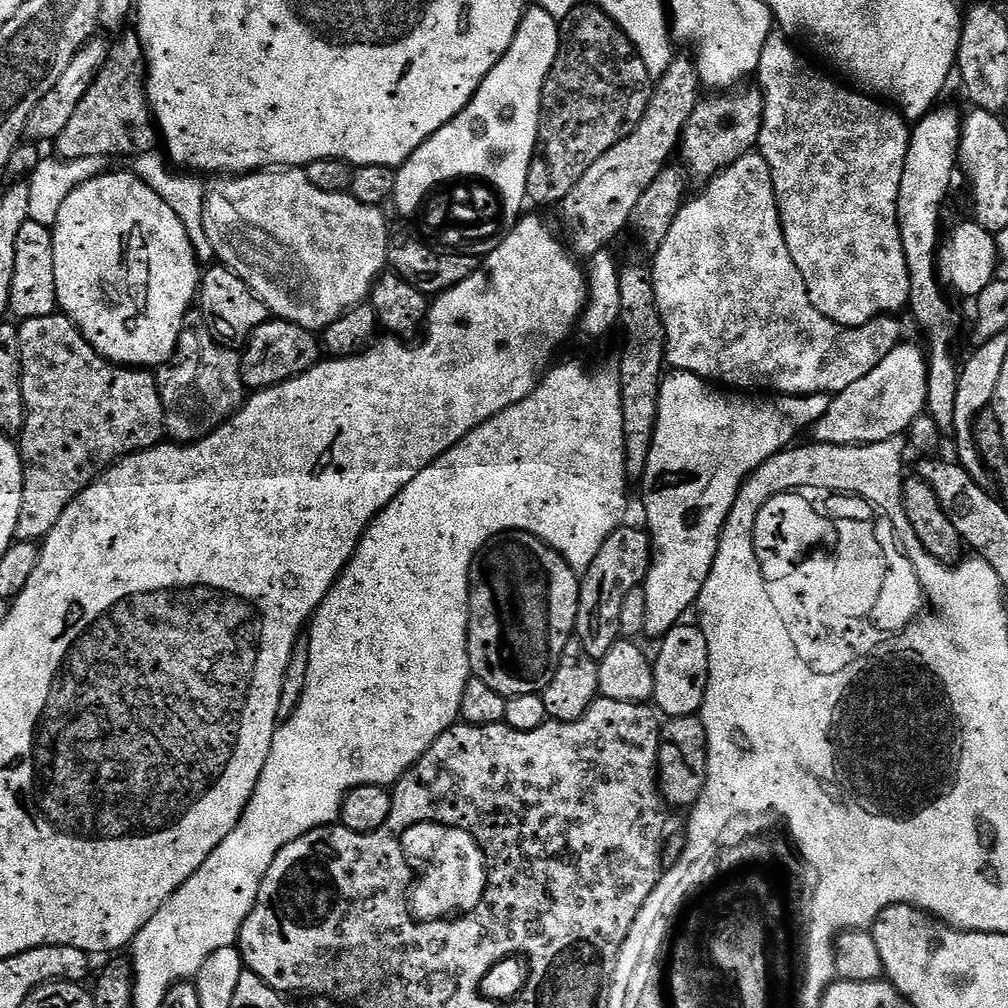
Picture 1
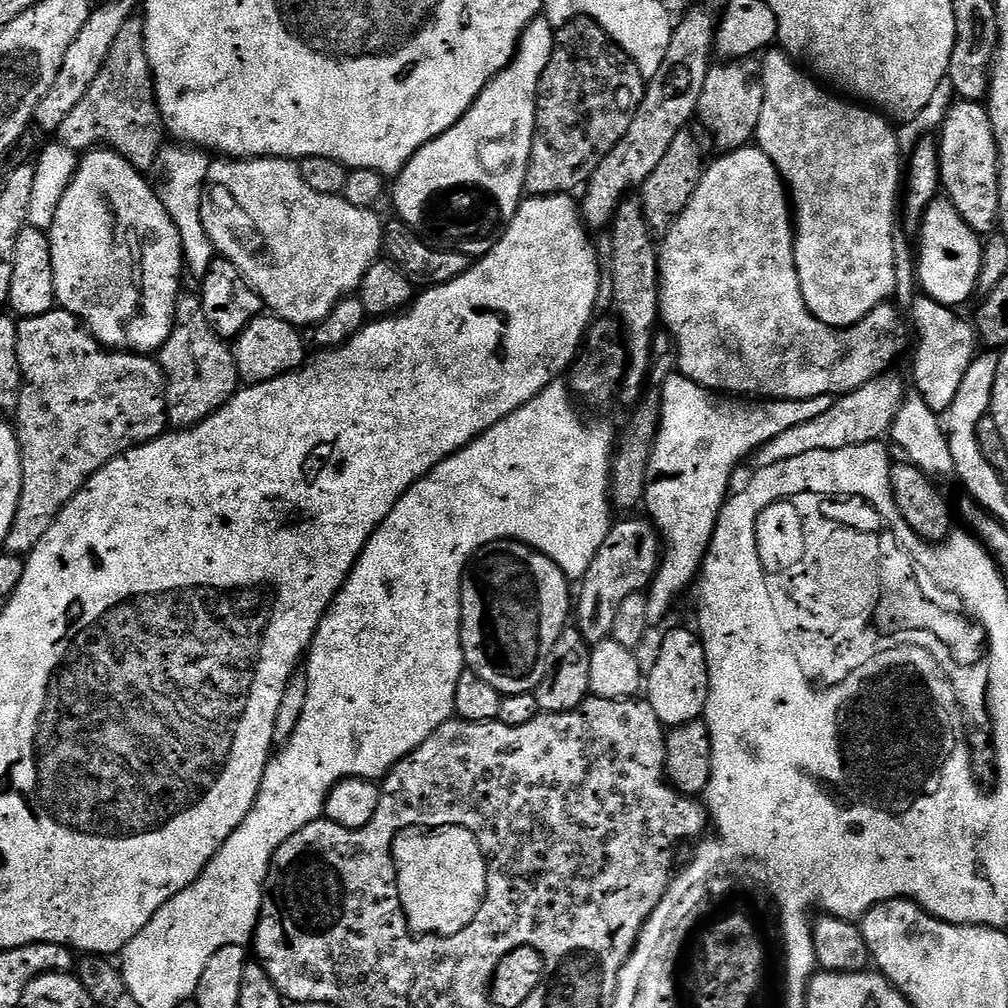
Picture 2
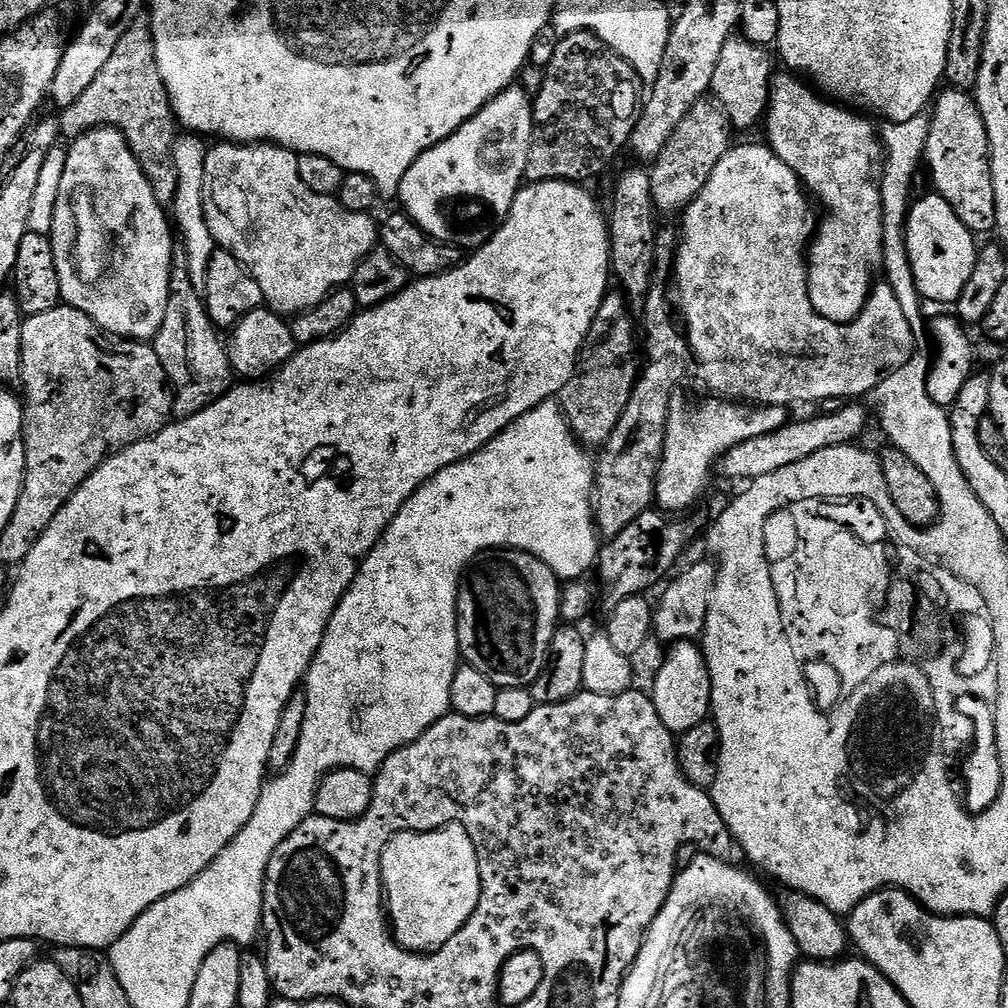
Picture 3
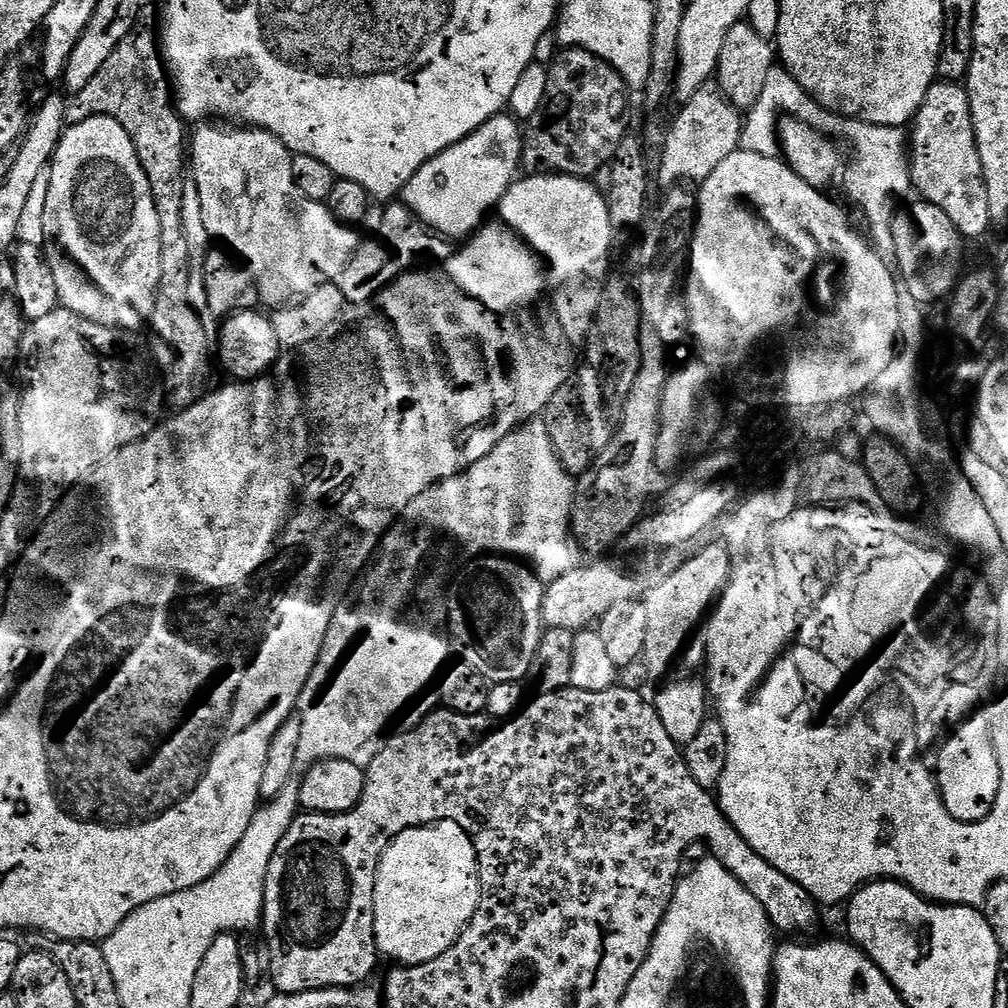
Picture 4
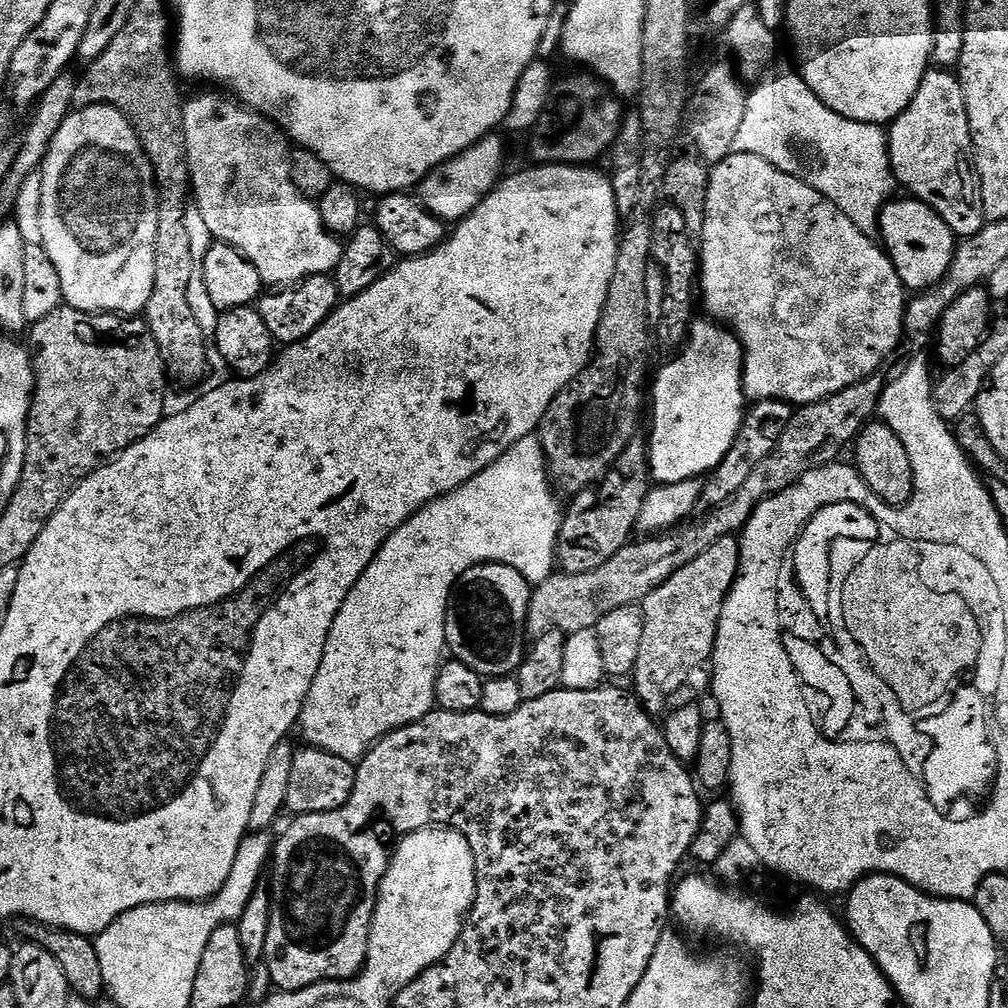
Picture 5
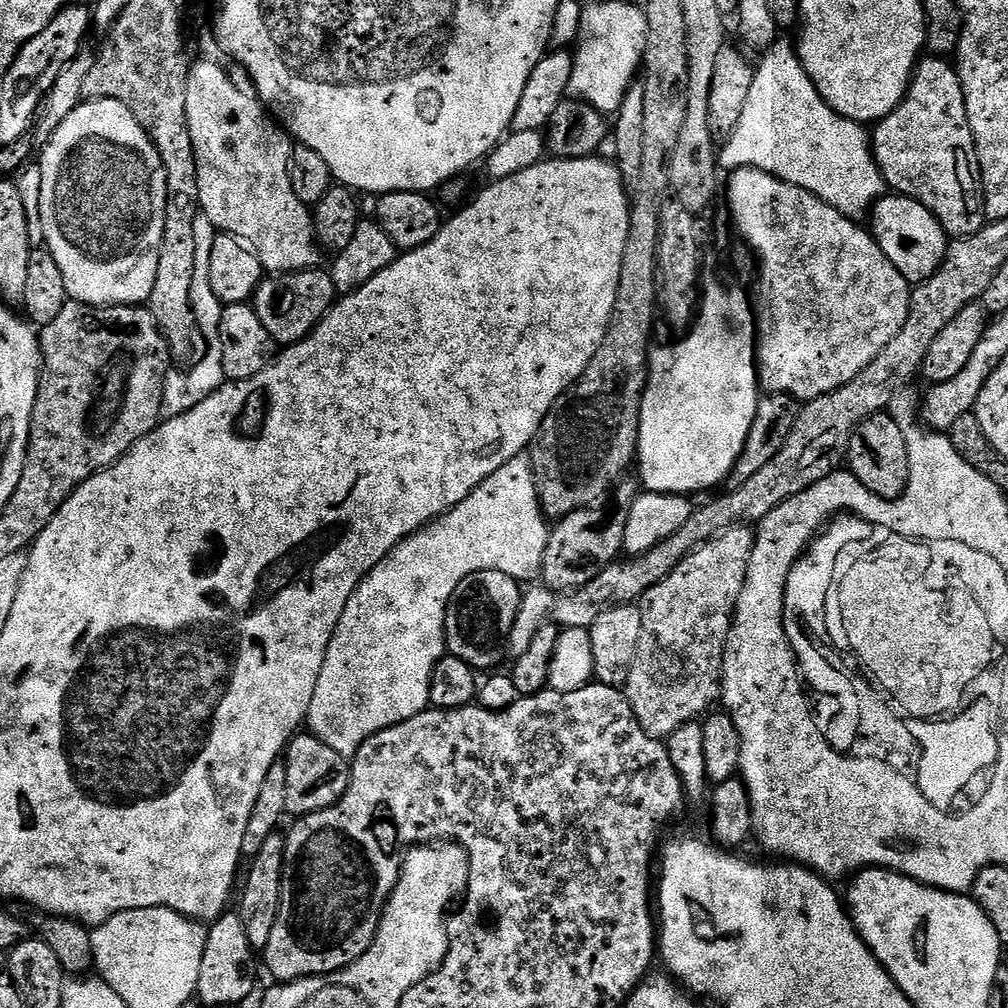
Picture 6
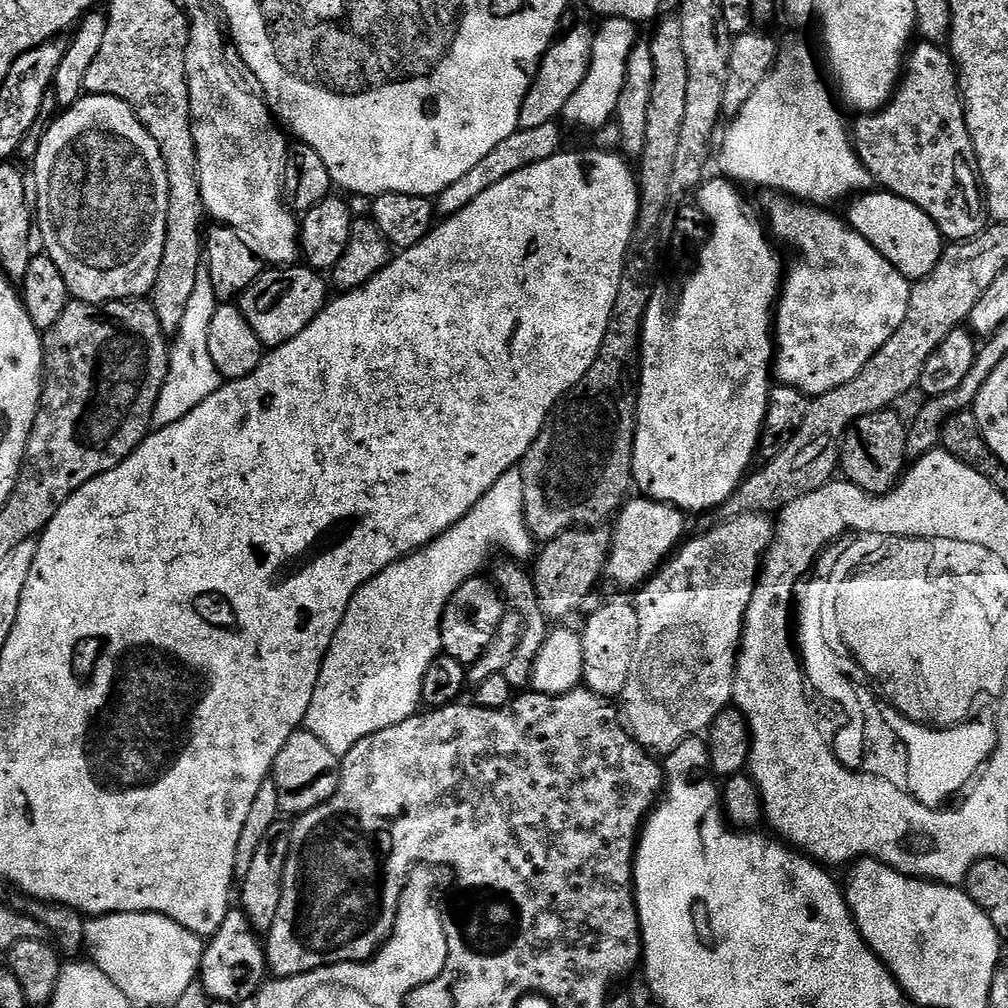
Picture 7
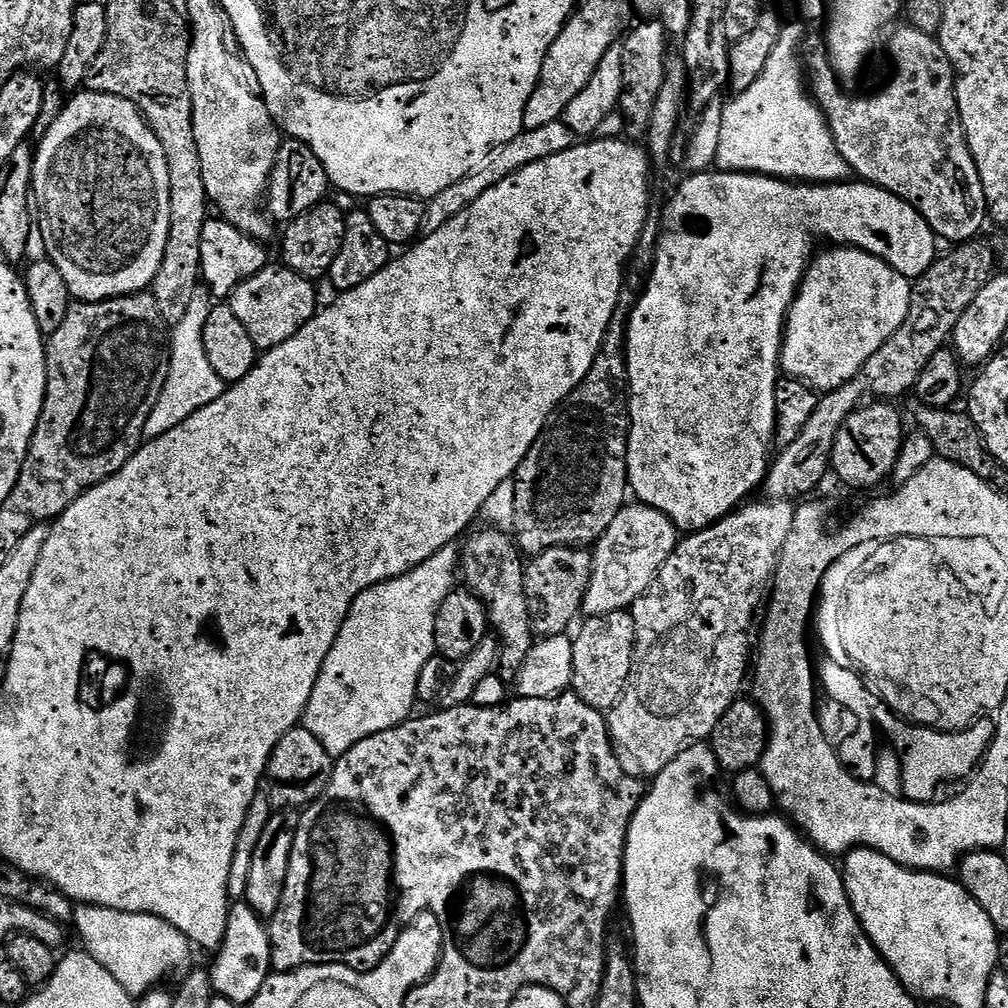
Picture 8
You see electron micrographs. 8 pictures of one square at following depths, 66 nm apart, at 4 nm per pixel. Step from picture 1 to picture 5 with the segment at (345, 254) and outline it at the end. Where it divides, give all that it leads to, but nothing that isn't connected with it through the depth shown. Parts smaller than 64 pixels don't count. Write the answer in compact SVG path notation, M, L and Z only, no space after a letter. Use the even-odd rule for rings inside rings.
M208 90L201 96L189 99L184 106L184 137L186 138L186 150L188 151L188 169L192 175L192 196L194 197L194 207L202 210L202 218L209 228L213 241L229 244L241 252L248 261L258 270L258 274L264 279L265 285L271 286L295 286L302 280L310 276L327 276L335 273L338 262L344 256L344 244L341 237L328 231L328 227L322 222L322 214L319 207L308 197L302 195L298 186L292 181L292 152L290 151L290 141L283 131L273 121L266 116L261 116L259 112L245 106L239 99L231 98L227 100L224 95L216 90Z

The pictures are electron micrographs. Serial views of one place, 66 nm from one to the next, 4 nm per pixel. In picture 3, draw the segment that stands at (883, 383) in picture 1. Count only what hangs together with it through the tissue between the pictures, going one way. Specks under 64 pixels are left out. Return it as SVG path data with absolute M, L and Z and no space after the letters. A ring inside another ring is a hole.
M852 402L841 407L839 412L819 414L813 420L793 419L770 434L762 434L762 438L752 438L731 448L720 460L719 475L721 472L728 480L751 482L762 478L762 474L774 474L774 470L782 470L782 466L790 466L802 458L810 458L810 454L818 454L818 450L859 441L868 413L869 409L863 403Z

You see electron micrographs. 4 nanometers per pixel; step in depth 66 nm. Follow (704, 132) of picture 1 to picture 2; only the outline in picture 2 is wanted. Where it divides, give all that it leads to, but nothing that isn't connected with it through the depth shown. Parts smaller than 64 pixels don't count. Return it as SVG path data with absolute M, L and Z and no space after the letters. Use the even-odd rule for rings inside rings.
M732 58L727 62L713 63L708 69L706 86L702 86L702 98L698 98L696 116L704 123L705 130L712 132L712 140L720 150L733 152L753 143L762 118L763 101L761 61L756 58Z

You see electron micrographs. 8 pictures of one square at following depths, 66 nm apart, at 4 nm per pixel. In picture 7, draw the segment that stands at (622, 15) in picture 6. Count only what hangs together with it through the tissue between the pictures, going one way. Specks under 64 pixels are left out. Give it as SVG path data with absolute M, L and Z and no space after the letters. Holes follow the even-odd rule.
M613 16L603 21L604 25L594 32L592 41L592 61L588 67L586 78L578 90L566 102L563 119L577 124L580 128L595 130L609 123L616 115L618 94L622 94L622 82L626 78L626 58L630 58L630 50L638 42L637 27L628 20Z

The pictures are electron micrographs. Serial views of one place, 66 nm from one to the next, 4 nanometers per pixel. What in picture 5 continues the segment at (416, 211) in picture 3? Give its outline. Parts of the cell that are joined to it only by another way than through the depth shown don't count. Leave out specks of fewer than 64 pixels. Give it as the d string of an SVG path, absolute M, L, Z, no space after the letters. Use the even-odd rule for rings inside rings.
M489 134L462 155L440 164L433 172L428 173L427 178L419 185L419 199L439 220L459 222L471 214L496 187L505 171L503 168L504 140L500 134Z

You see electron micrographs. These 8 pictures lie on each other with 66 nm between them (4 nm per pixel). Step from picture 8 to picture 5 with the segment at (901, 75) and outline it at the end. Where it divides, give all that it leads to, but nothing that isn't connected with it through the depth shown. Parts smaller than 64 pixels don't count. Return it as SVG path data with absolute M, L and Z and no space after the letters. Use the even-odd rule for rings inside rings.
M948 70L928 71L922 78L922 86L918 86L918 94L914 94L910 106L906 106L903 114L892 121L887 129L887 135L889 160L892 163L897 185L901 189L909 188L912 191L909 193L915 199L933 208L957 237L973 236L981 232L986 221L982 206L980 175L976 172L976 154L972 150L966 94L960 85L959 75Z

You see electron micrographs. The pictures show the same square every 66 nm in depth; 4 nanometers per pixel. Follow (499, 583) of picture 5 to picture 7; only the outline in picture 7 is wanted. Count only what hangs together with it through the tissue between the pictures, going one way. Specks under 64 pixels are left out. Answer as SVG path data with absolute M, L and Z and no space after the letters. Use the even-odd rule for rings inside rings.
M468 579L458 587L444 608L440 623L440 647L443 655L458 658L458 662L466 666L471 666L501 631L500 623L504 620L504 607L506 608L506 601L495 583L491 579L480 579Z

